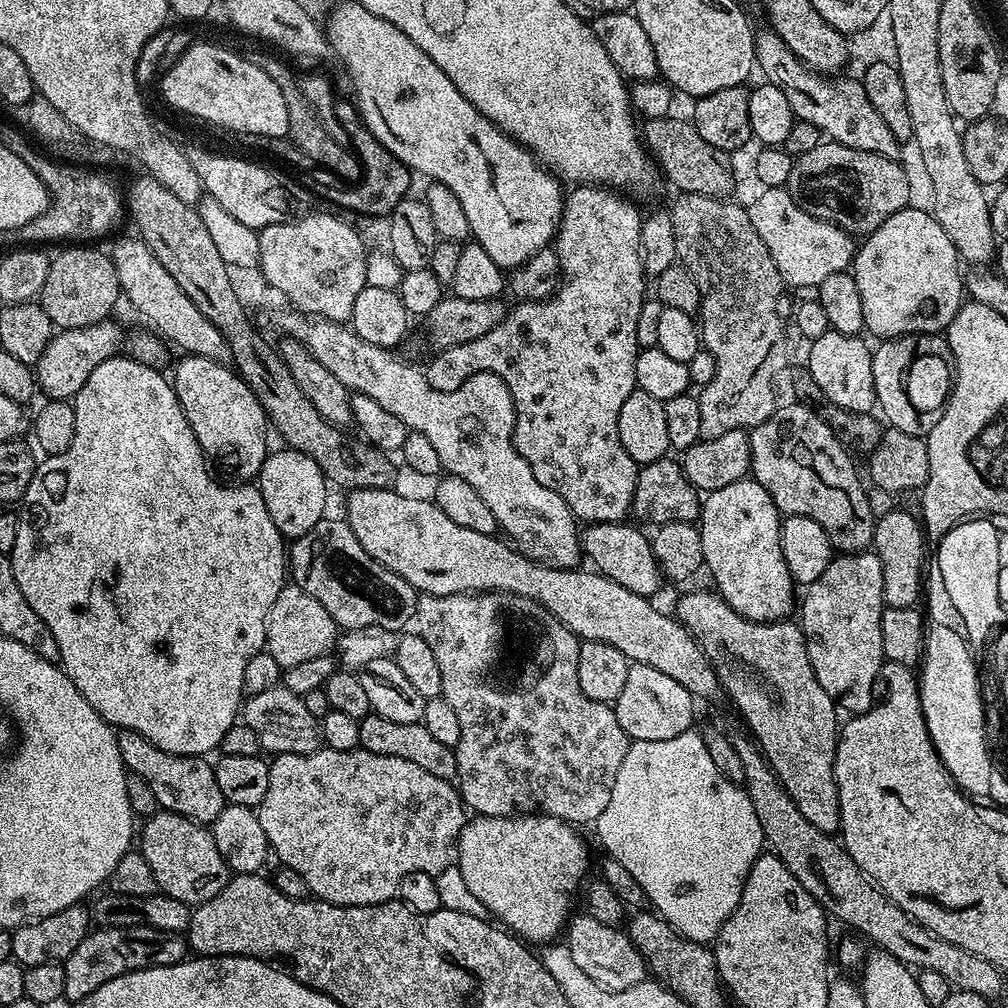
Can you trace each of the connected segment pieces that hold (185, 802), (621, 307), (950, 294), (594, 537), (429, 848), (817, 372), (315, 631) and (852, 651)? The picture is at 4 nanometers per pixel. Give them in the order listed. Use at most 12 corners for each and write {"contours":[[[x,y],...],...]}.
{"contours":[[[125,728],[125,769],[161,809],[211,826],[226,801],[205,757]],[[564,197],[563,283],[437,351],[439,392],[479,372],[561,494],[632,512],[618,438],[638,388],[642,212]],[[931,211],[863,237],[850,271],[876,338],[943,333],[966,289]],[[618,520],[581,531],[604,576],[653,597],[662,581],[651,539]],[[281,752],[268,847],[331,904],[454,864],[457,785],[386,754]],[[825,330],[806,370],[827,403],[877,407],[873,349]],[[285,583],[264,648],[281,670],[329,655],[338,625],[299,583]],[[837,555],[798,608],[821,693],[869,712],[882,562]]]}

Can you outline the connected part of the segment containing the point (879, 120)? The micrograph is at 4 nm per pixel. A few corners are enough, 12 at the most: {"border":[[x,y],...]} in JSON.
{"border":[[773,30],[756,68],[797,121],[829,141],[900,160],[859,79],[813,71]]}

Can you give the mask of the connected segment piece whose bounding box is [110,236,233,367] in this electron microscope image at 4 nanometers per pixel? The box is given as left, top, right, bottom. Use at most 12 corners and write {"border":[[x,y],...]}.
{"border":[[144,241],[110,255],[121,293],[165,341],[231,367],[223,334]]}

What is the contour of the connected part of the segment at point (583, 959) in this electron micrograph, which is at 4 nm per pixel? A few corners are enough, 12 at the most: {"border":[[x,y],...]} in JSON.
{"border":[[573,915],[566,943],[606,990],[649,979],[627,931]]}

